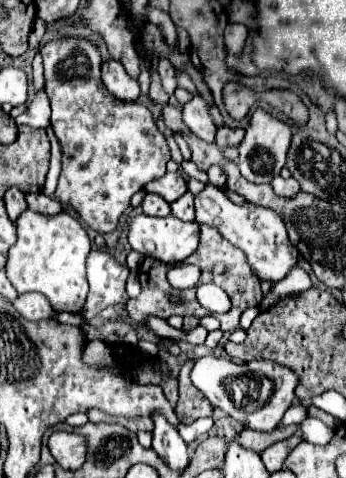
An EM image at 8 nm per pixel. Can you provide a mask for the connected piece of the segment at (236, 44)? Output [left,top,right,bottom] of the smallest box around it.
[224,24,248,54]

